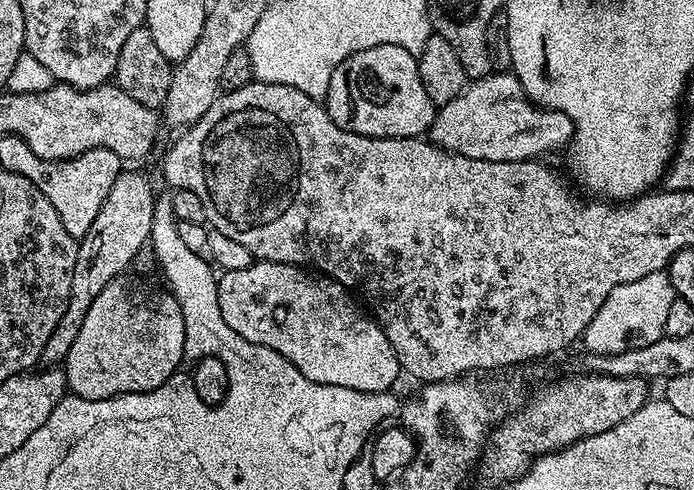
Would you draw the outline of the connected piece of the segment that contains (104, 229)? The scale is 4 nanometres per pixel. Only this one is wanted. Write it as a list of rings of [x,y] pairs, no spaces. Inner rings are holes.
[[[121,171],[114,186],[110,186],[110,194],[106,194],[106,202],[102,202],[102,210],[98,210],[98,218],[94,218],[94,226],[79,237],[72,297],[66,306],[66,314],[62,314],[62,322],[58,322],[54,334],[50,334],[50,342],[46,342],[44,347],[42,360],[45,365],[56,366],[63,361],[70,346],[74,346],[74,338],[78,338],[78,330],[82,330],[82,318],[86,318],[90,302],[106,290],[111,280],[124,274],[128,267],[133,267],[137,254],[149,243],[157,207],[151,182],[140,172]]]

